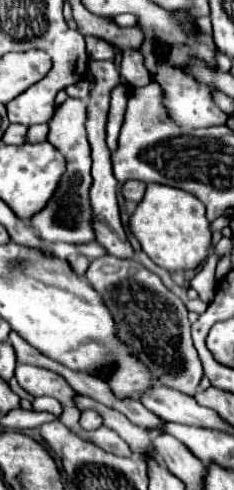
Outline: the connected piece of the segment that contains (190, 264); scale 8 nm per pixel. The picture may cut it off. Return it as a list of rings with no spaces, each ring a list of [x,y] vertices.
[[[150,183],[144,199],[136,205],[130,217],[130,231],[136,235],[144,253],[170,273],[192,271],[212,253],[212,231],[204,205],[192,197],[192,193],[184,193],[182,189]]]

